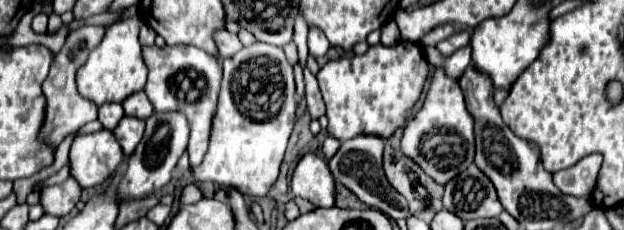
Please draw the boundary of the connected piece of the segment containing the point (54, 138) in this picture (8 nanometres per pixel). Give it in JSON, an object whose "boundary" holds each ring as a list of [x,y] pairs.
{"boundary":[[[84,25],[84,27],[78,27],[74,31],[70,31],[70,35],[66,37],[66,43],[64,47],[60,49],[60,53],[54,57],[54,63],[50,67],[50,73],[42,85],[42,91],[46,95],[46,121],[42,125],[42,131],[40,131],[40,137],[44,141],[48,141],[52,147],[60,145],[60,141],[72,133],[72,131],[78,131],[82,125],[90,123],[96,119],[96,113],[98,113],[98,107],[94,101],[90,99],[84,99],[78,89],[76,89],[76,73],[78,69],[86,63],[90,51],[102,41],[106,33],[106,27],[96,27],[96,25]]]}

